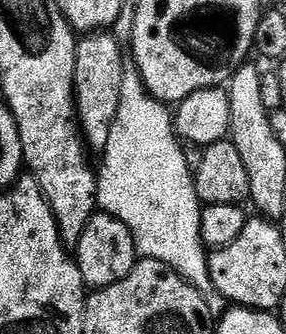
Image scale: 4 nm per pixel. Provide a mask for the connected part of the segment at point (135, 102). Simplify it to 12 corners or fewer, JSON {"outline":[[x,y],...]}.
{"outline":[[124,69],[98,209],[224,309],[172,111]]}

